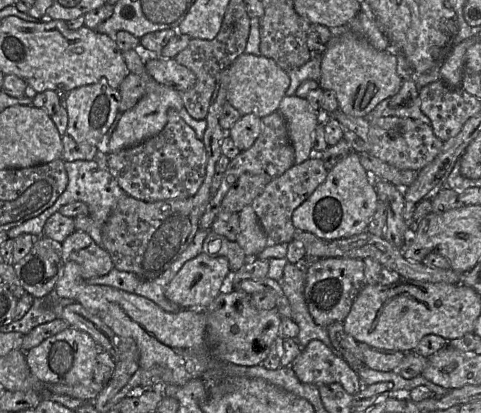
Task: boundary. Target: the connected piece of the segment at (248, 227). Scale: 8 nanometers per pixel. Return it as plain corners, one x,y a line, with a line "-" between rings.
251,205
239,212
237,243
249,259
257,259
259,253
270,243

